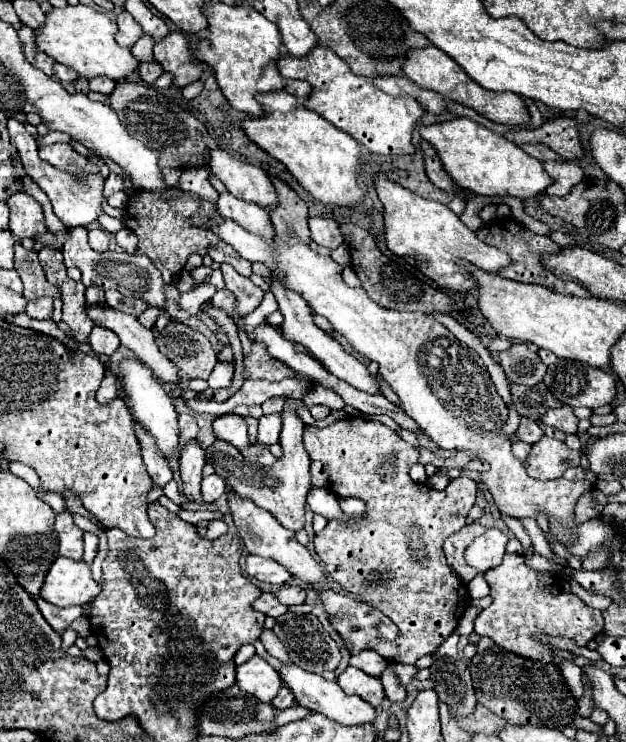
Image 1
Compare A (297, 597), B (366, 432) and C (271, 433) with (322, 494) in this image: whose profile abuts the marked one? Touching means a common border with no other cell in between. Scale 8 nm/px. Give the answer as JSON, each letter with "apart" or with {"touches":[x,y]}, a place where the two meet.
{"A":"apart","B":{"touches":[332,492]},"C":"apart"}

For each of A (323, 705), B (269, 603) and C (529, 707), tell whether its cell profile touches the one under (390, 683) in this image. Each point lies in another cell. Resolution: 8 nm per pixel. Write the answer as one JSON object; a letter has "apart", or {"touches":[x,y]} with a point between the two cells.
{"A":"apart","B":"apart","C":"apart"}

